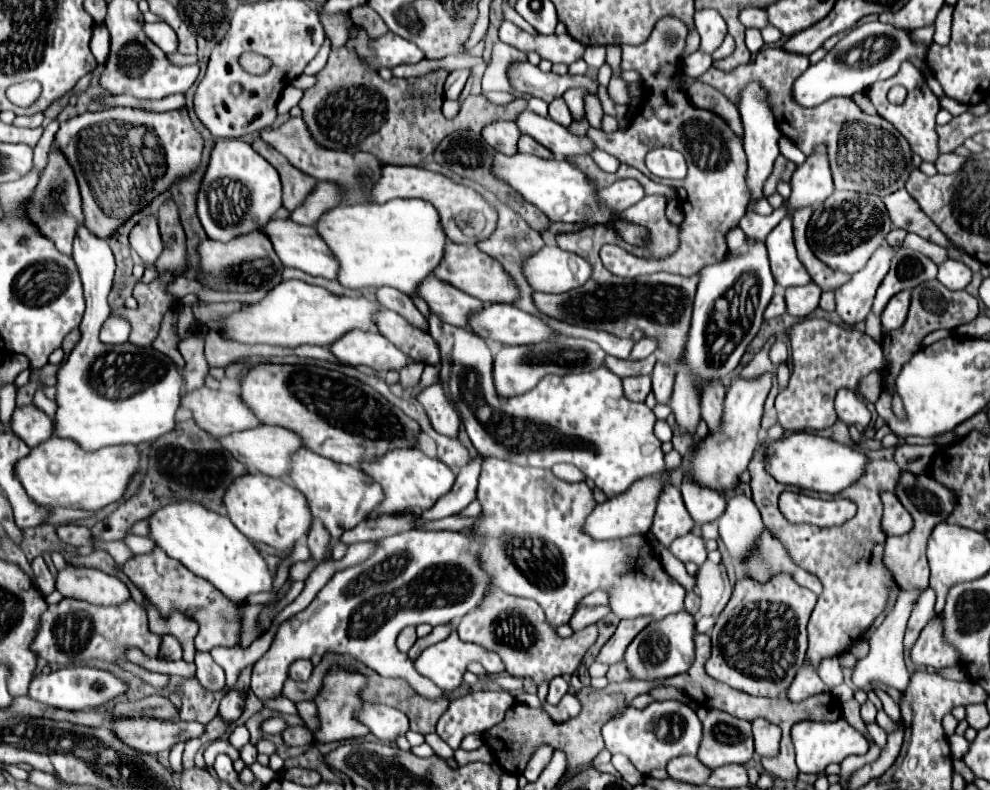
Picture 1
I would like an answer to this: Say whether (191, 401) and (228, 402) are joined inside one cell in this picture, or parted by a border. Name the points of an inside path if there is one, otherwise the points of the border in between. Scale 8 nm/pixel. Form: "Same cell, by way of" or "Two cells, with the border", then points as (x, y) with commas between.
Same cell, by way of (210, 409)

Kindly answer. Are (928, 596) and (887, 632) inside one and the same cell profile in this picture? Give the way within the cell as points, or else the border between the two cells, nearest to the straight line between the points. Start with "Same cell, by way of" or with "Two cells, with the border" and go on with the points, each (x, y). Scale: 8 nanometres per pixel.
Two cells, with the border (905, 648), (903, 640), (907, 624), (923, 590)

